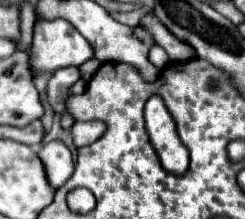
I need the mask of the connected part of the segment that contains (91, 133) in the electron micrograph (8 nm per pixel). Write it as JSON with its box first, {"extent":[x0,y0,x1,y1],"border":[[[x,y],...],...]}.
{"extent":[73,120,105,148],"border":[[[89,120],[89,122],[75,122],[73,124],[73,142],[77,148],[87,146],[91,142],[95,142],[97,138],[103,136],[105,132],[105,124],[99,120]]]}

